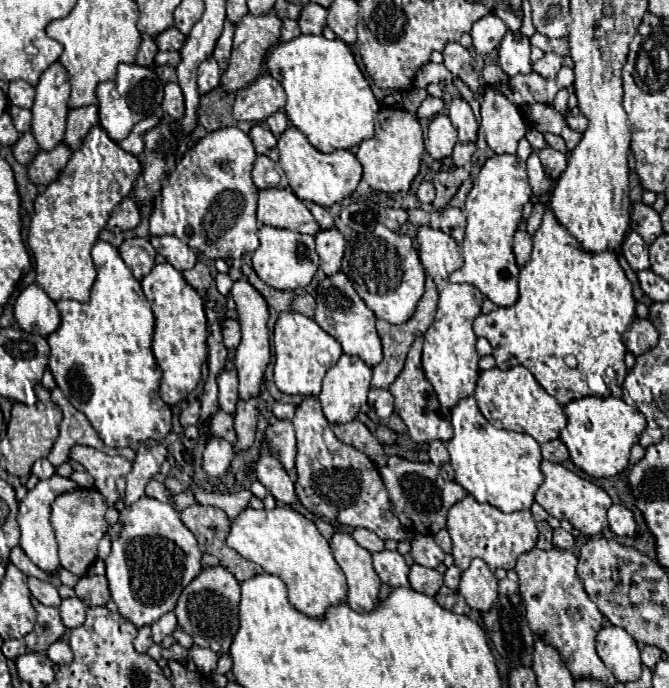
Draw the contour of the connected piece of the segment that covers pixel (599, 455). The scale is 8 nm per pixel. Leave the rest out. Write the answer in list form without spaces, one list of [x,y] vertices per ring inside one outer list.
[[[590,395],[570,401],[564,407],[564,413],[568,417],[568,435],[560,437],[570,451],[572,463],[580,471],[584,471],[590,477],[614,477],[628,467],[630,449],[634,443],[638,443],[642,431],[646,429],[646,417],[638,409],[626,405],[618,397]]]

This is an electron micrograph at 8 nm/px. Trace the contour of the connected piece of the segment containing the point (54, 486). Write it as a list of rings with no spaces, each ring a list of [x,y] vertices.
[[[52,475],[50,479],[38,481],[38,485],[34,489],[30,489],[26,493],[26,497],[20,501],[20,511],[18,511],[18,525],[20,525],[20,547],[26,551],[26,555],[44,571],[54,573],[56,569],[60,569],[60,559],[58,559],[58,547],[56,547],[56,537],[54,537],[54,529],[50,525],[50,505],[52,501],[62,495],[62,493],[70,493],[74,491],[78,485],[70,479],[70,477],[60,477],[60,475]]]

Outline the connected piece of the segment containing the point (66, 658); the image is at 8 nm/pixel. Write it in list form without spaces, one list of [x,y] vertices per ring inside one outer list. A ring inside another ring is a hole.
[[[56,641],[50,645],[48,649],[48,657],[56,663],[56,665],[68,665],[72,663],[72,649],[68,643],[64,641]]]

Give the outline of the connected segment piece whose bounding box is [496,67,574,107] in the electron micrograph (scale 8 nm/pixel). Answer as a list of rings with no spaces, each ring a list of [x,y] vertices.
[[[562,67],[560,71],[558,71],[558,75],[556,75],[556,79],[552,79],[552,81],[546,81],[544,77],[540,77],[538,73],[528,73],[528,75],[516,75],[516,77],[510,77],[510,85],[512,85],[512,89],[508,89],[508,87],[502,87],[502,85],[496,85],[504,95],[508,95],[518,107],[522,107],[524,103],[550,103],[552,99],[554,99],[554,95],[558,93],[558,89],[562,89],[562,87],[570,87],[572,85],[572,81],[574,81],[574,73],[572,73],[572,69],[570,67]]]

